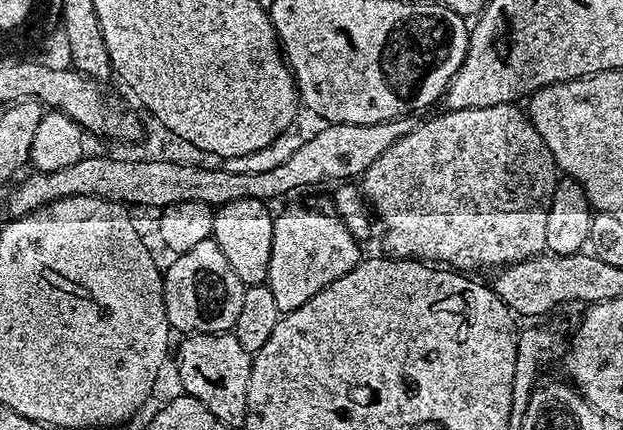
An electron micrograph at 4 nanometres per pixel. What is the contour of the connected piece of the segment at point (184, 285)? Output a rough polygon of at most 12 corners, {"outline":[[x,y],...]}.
{"outline":[[209,239],[171,258],[168,324],[236,328],[245,285]]}

